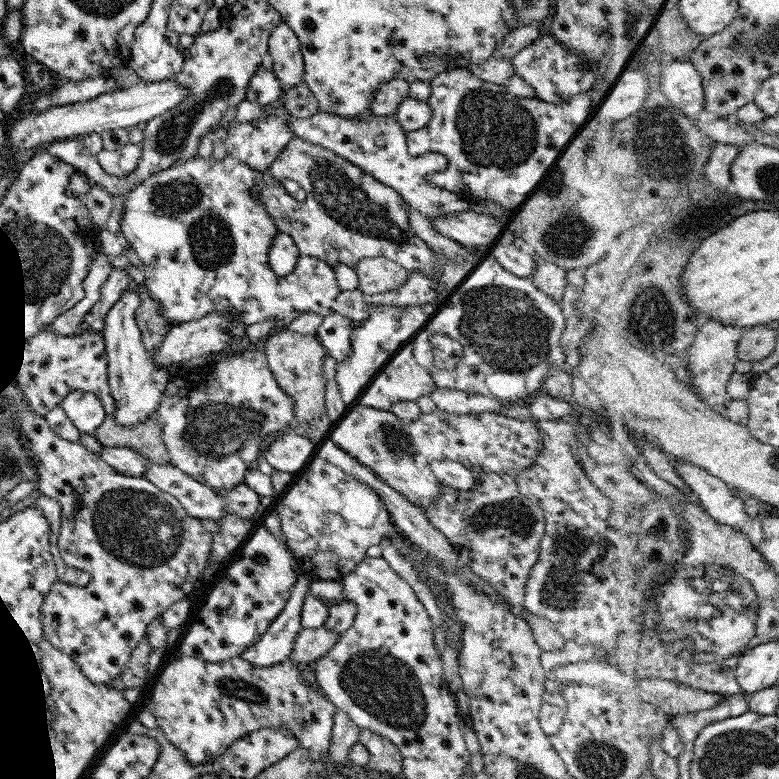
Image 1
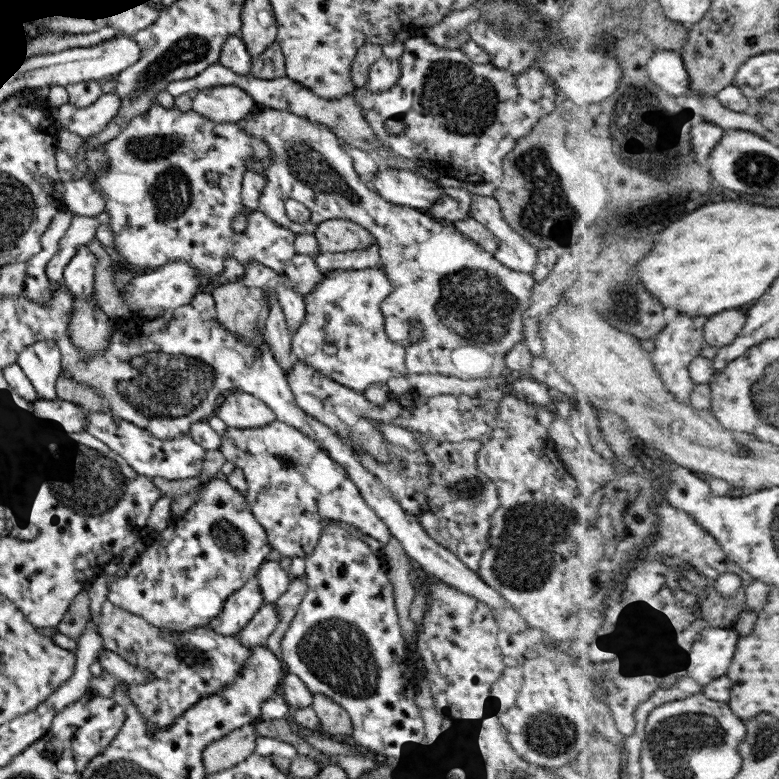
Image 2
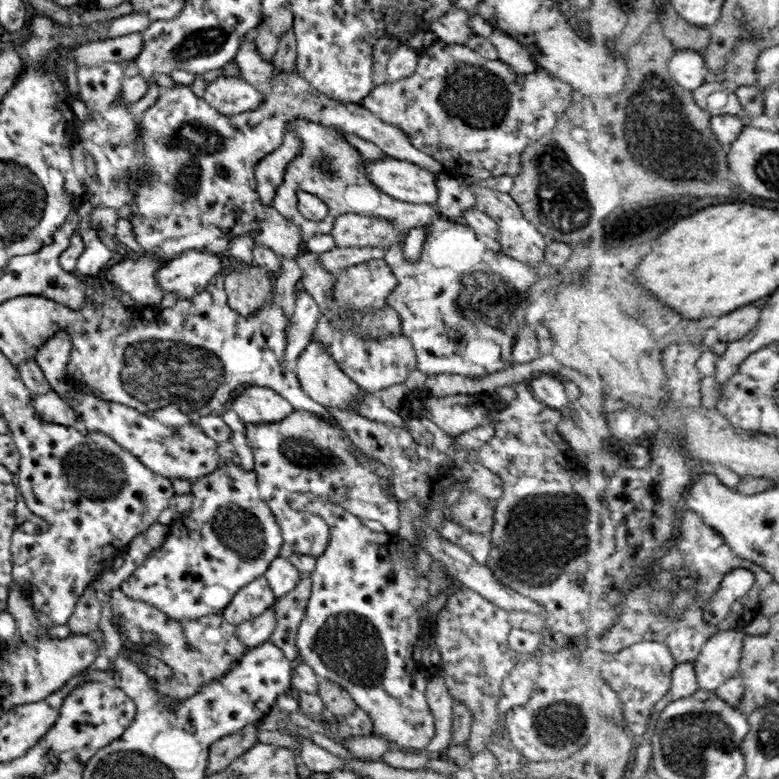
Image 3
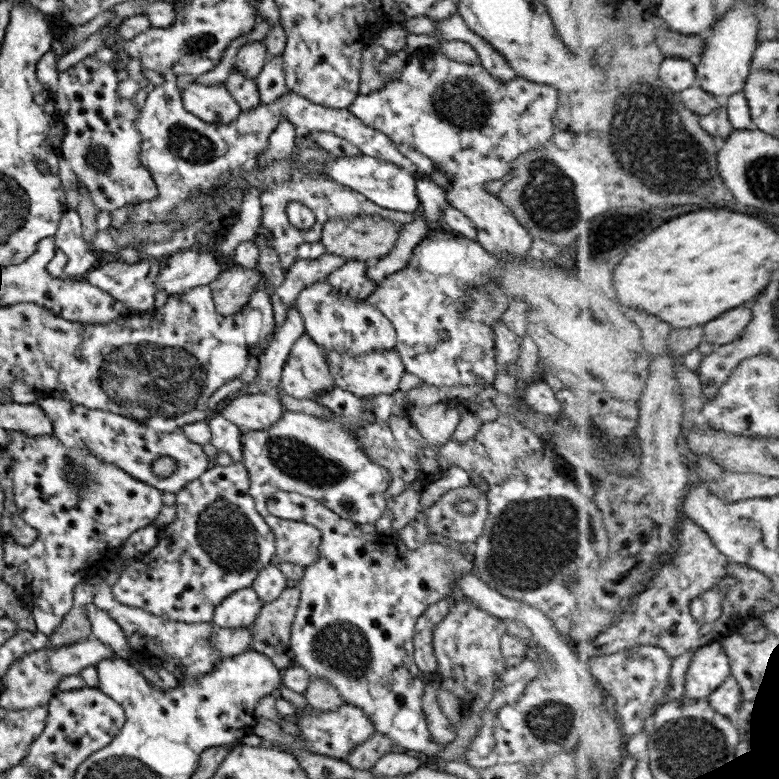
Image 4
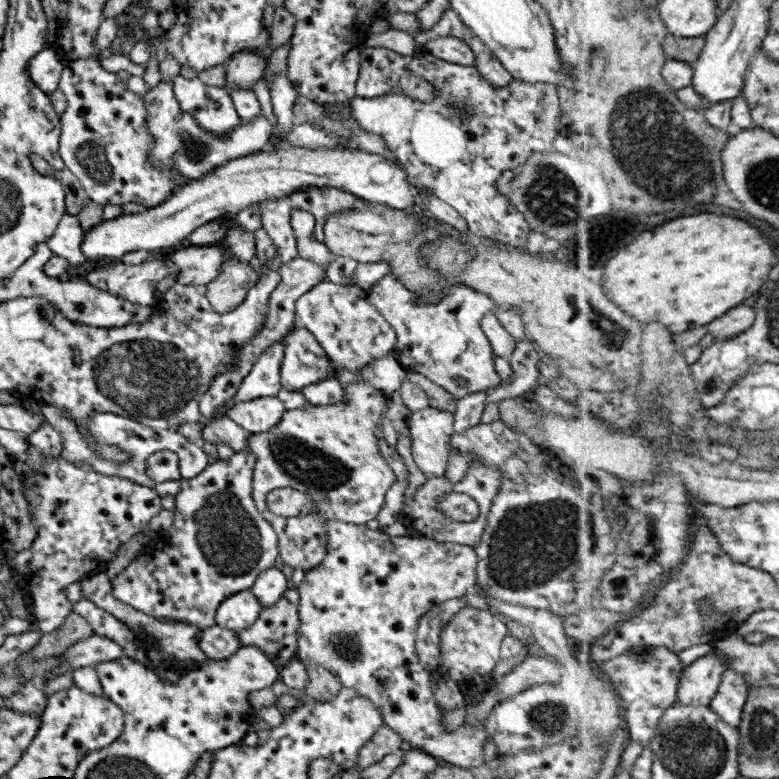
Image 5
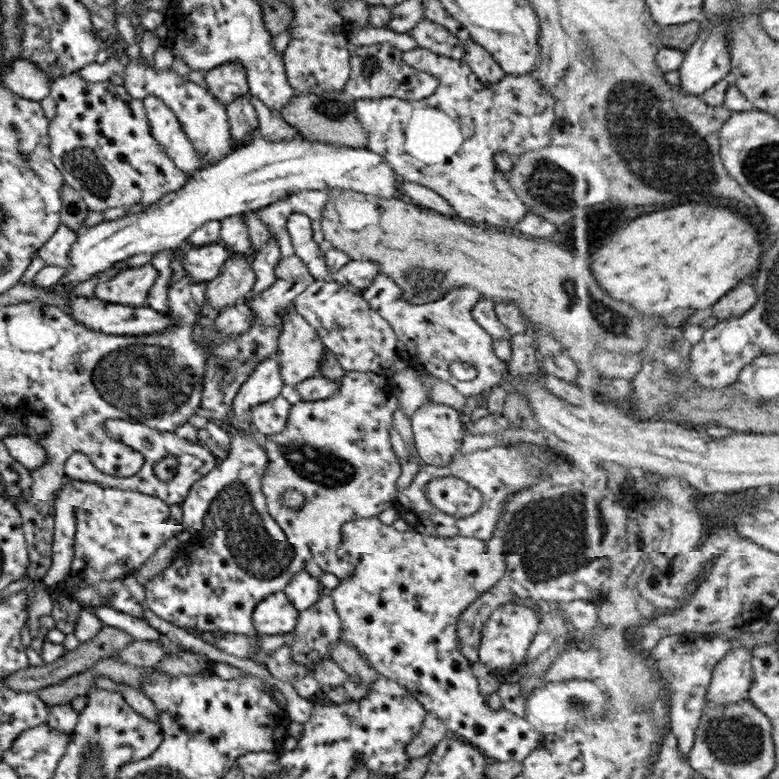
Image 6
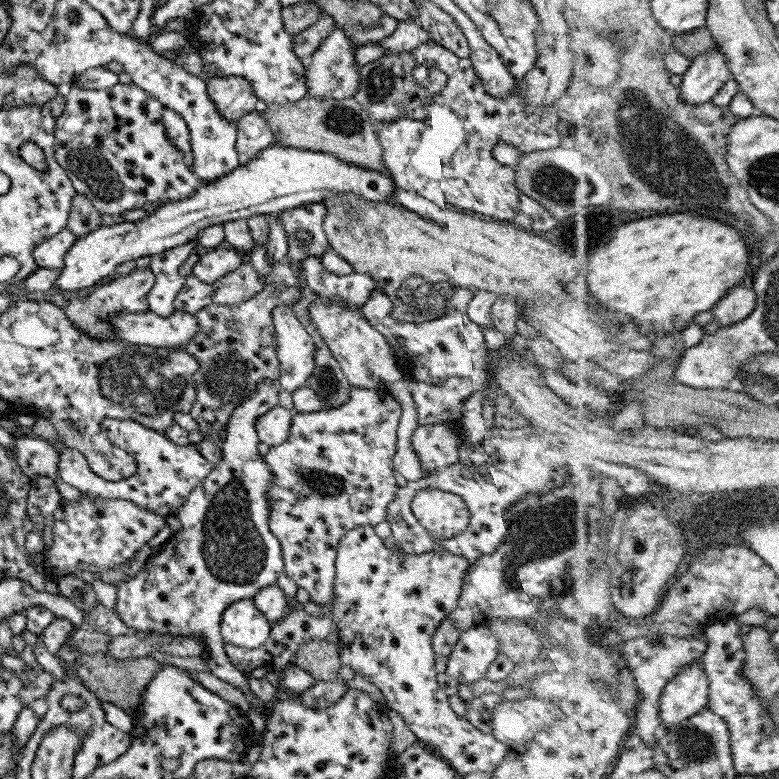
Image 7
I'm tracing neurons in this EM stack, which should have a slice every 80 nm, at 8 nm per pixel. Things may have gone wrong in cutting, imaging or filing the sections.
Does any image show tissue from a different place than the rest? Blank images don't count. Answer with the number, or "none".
none

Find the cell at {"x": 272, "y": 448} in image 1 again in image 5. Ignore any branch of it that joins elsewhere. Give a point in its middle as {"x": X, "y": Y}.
{"x": 254, "y": 416}

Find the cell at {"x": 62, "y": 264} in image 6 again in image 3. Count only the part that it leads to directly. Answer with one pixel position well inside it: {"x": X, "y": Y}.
{"x": 93, "y": 262}

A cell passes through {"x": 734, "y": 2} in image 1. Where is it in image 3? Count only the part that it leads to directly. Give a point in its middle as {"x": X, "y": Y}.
{"x": 700, "y": 0}

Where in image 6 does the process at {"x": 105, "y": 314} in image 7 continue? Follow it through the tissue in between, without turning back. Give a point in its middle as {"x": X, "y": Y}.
{"x": 129, "y": 289}

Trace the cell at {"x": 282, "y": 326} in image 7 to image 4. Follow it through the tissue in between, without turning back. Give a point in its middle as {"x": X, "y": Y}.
{"x": 306, "y": 374}

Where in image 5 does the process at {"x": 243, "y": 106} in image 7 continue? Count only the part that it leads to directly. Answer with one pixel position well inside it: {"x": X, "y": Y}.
{"x": 243, "y": 71}

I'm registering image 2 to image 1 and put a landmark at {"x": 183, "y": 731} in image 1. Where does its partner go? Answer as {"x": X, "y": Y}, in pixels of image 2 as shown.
{"x": 145, "y": 702}

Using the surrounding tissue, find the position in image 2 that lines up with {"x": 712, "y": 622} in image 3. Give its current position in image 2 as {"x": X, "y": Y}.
{"x": 702, "y": 625}

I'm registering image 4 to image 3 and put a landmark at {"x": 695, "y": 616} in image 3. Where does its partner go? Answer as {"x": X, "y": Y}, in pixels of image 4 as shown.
{"x": 685, "y": 619}

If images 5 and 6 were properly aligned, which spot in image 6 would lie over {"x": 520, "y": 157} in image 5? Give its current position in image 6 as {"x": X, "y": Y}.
{"x": 514, "y": 148}

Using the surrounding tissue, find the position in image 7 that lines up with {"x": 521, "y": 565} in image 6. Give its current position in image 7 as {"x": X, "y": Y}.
{"x": 492, "y": 582}

